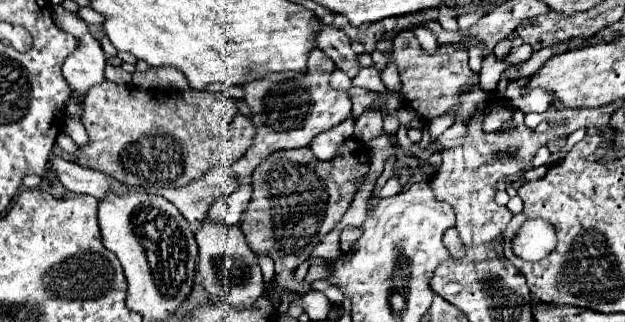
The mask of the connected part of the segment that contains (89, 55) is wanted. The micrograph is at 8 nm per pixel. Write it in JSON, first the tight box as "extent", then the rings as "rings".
{"extent":[63,31,105,119],"rings":[[[81,31],[77,39],[79,39],[77,49],[63,63],[63,77],[71,87],[69,101],[65,103],[66,115],[73,119],[81,119],[87,91],[93,85],[105,81],[103,77],[105,55],[99,41],[89,31]]]}

